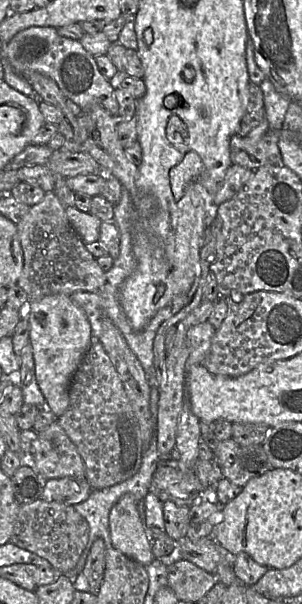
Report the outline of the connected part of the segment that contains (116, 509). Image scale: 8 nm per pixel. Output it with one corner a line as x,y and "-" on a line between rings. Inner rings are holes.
132,494
123,495
112,507
109,530
113,546
127,557
144,566
155,558
139,516
138,502

